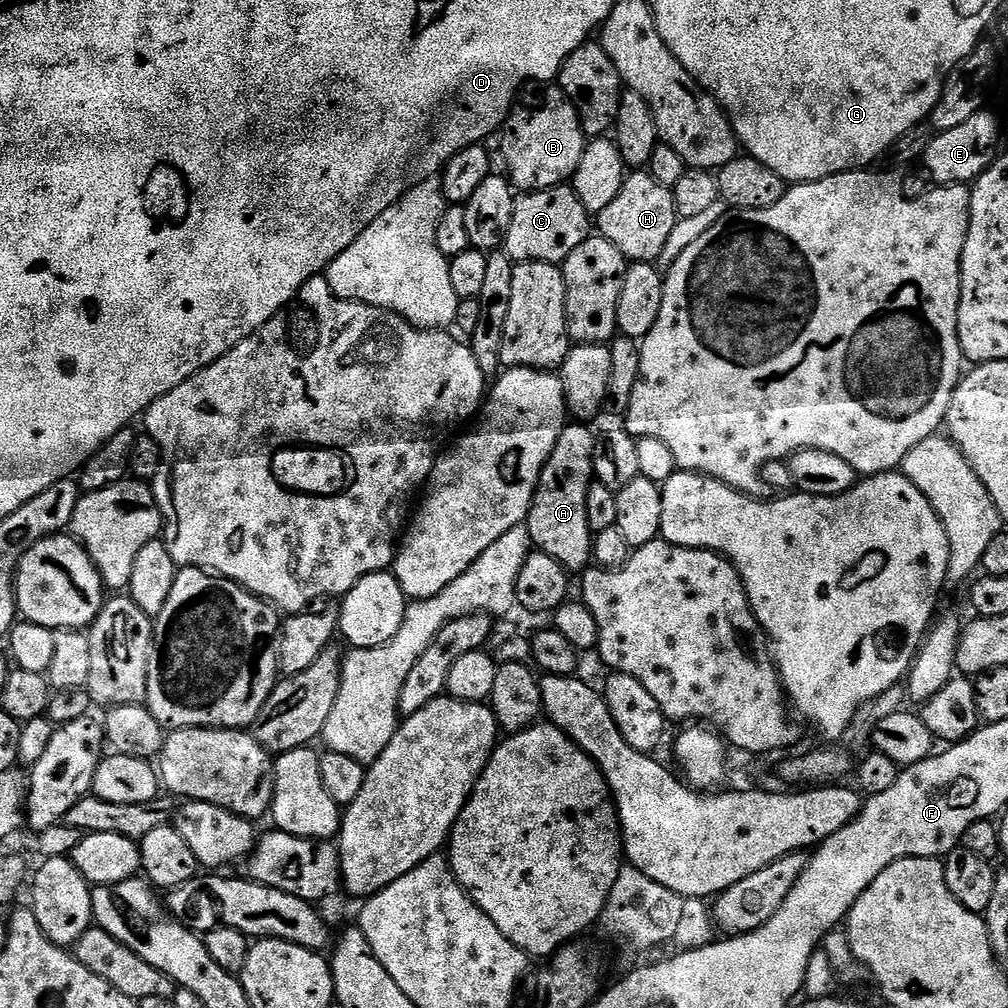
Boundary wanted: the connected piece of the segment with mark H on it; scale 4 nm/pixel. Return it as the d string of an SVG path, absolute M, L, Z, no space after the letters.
M636 170L631 173L632 177L625 182L620 188L620 193L612 196L610 206L606 206L606 210L598 213L600 220L599 235L604 236L610 242L614 242L614 246L618 246L618 250L629 261L632 262L656 262L659 261L662 254L662 246L666 246L666 242L670 239L670 230L674 230L678 219L676 214L676 203L672 197L671 188L662 186L647 170Z

